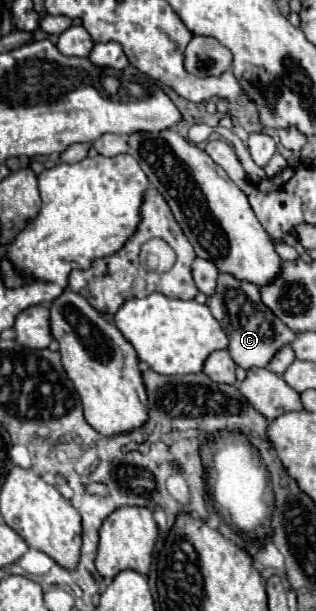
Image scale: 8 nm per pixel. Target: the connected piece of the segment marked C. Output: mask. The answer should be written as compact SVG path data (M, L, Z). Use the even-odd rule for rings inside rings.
M219 273L217 277L217 289L215 293L207 299L207 305L213 313L215 319L223 325L229 337L229 347L227 351L231 353L233 361L241 365L243 369L249 367L267 367L273 355L283 347L289 345L295 339L295 333L289 331L261 301L259 297L259 287L253 283L243 283L235 279L233 275ZM221 307L225 307L225 317L221 317Z

